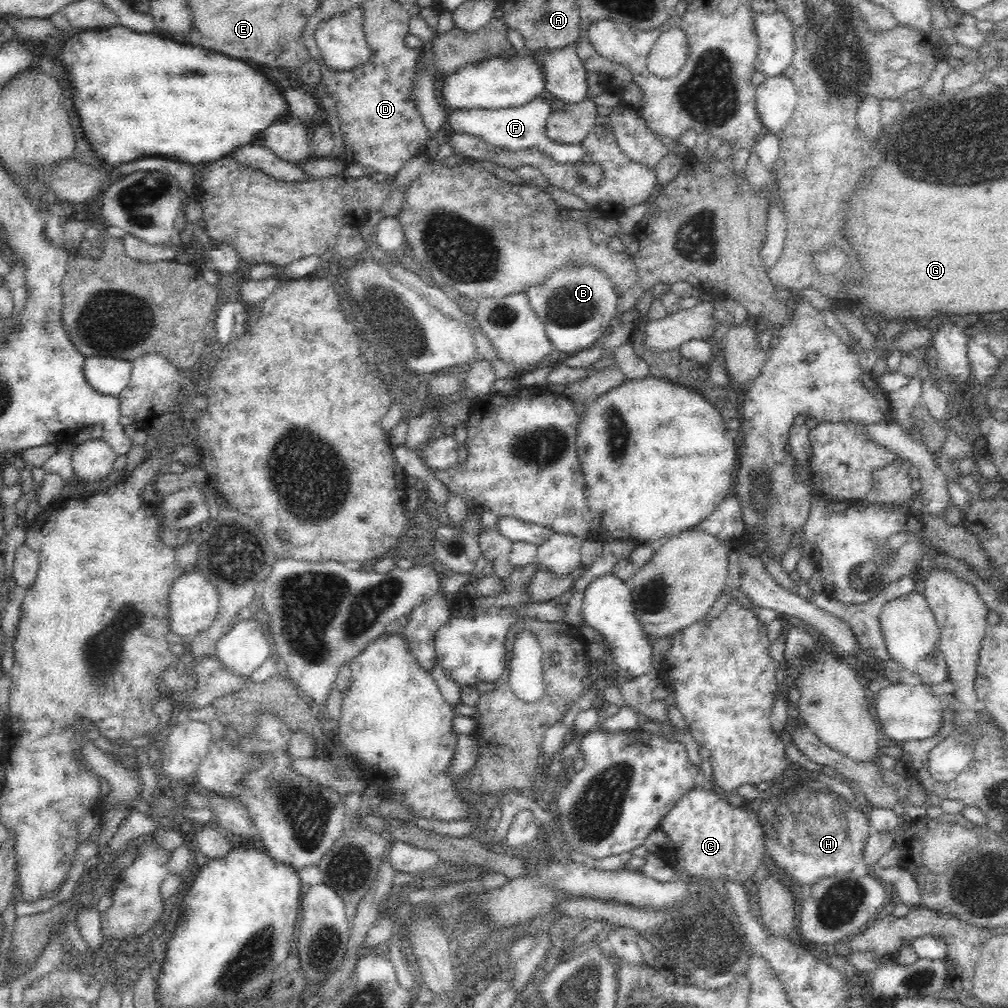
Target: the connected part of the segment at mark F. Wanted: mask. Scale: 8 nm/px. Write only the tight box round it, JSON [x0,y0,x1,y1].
[446,96,584,164]

